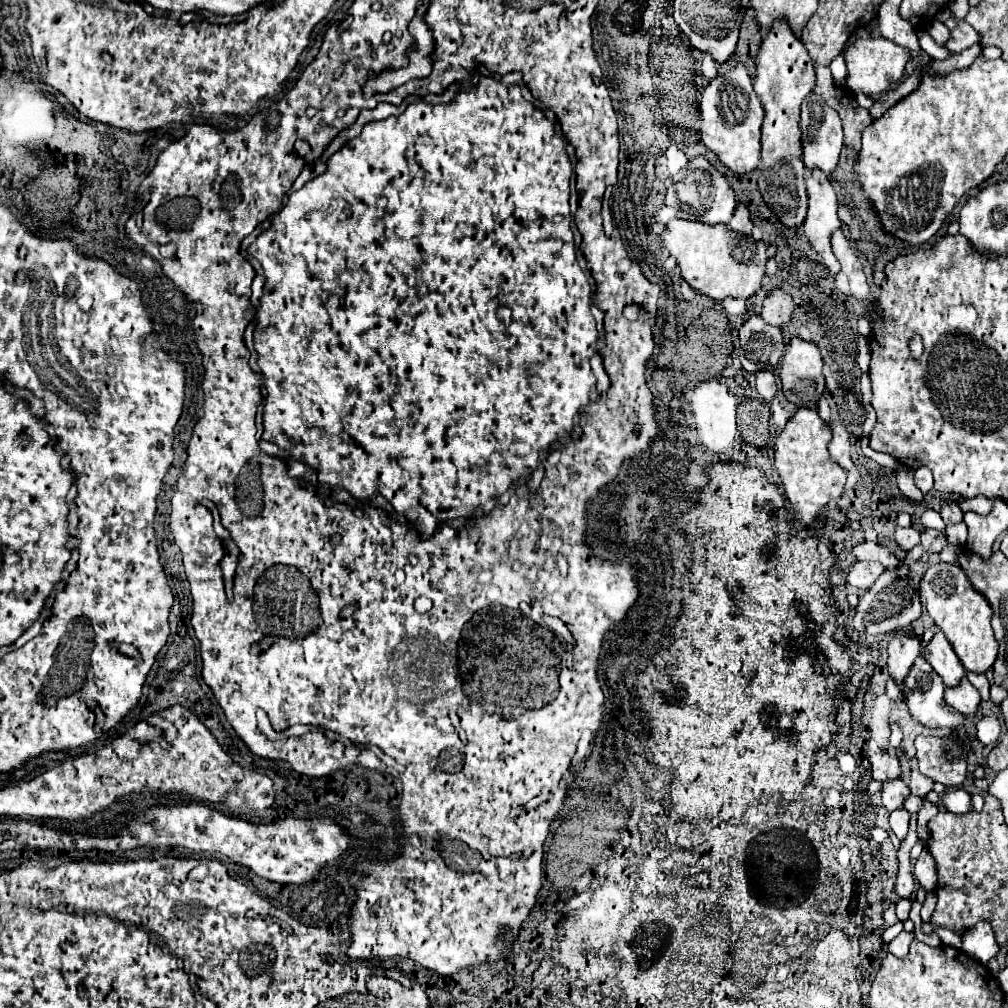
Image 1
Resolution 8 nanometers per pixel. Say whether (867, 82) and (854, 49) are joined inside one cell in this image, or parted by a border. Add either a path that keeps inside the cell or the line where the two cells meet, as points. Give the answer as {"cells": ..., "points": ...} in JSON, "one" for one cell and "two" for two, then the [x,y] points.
{"cells":"one","points":[[860,66]]}

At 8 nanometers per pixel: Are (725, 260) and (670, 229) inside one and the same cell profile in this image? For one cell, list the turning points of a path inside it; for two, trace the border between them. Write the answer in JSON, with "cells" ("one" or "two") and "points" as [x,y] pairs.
{"cells":"one","points":[[724,256]]}

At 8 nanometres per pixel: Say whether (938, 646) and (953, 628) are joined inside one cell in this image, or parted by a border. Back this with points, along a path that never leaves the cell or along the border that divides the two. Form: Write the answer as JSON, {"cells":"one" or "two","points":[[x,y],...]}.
{"cells":"two","points":[[936,628],[941,629],[946,635],[948,642],[950,642],[958,660],[967,670],[967,673]]}

